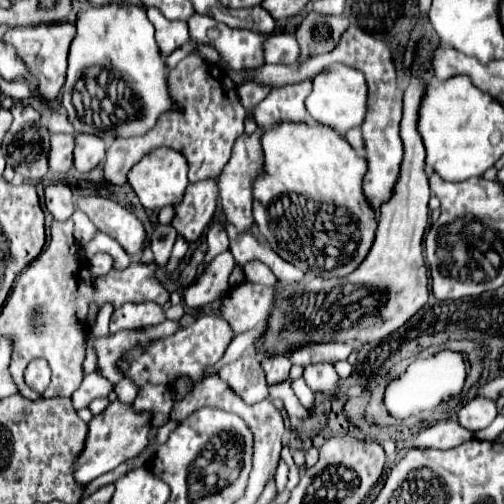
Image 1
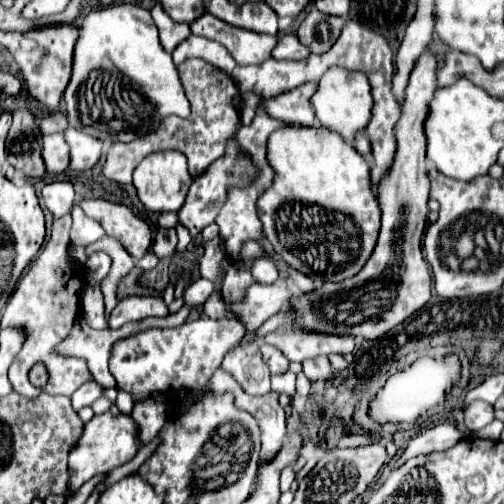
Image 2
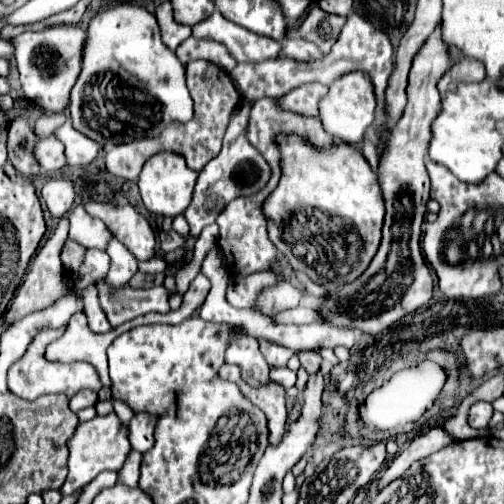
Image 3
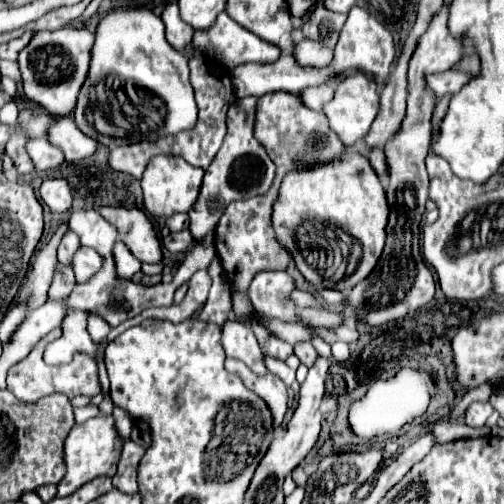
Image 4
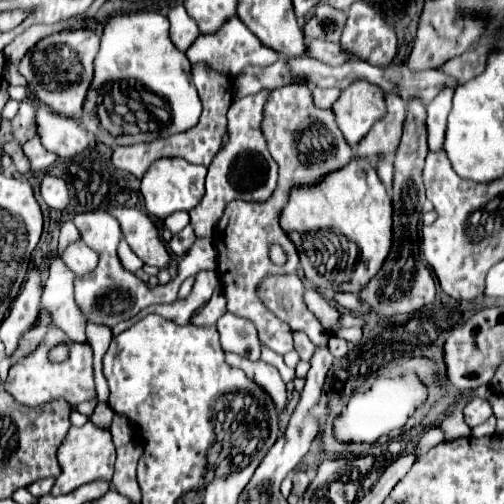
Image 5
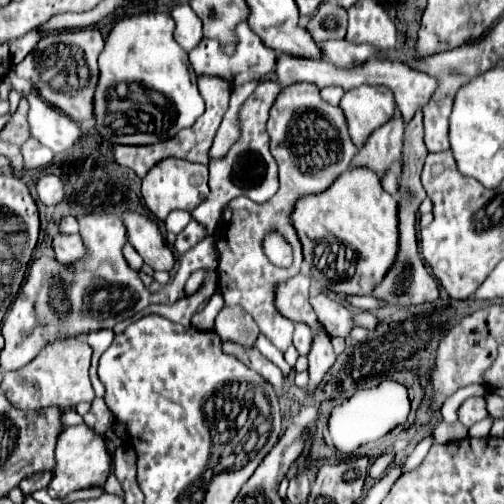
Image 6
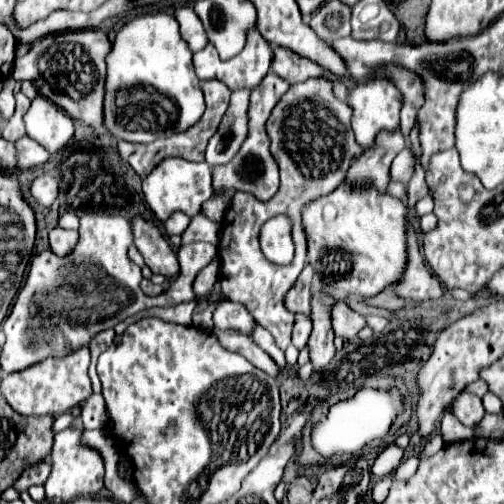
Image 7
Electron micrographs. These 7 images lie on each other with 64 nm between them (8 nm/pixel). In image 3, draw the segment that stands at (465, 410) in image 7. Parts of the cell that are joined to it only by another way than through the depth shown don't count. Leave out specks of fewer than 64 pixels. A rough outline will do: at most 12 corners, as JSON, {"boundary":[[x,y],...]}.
{"boundary":[[488,402],[470,406],[468,424],[472,428],[486,428],[492,418]]}

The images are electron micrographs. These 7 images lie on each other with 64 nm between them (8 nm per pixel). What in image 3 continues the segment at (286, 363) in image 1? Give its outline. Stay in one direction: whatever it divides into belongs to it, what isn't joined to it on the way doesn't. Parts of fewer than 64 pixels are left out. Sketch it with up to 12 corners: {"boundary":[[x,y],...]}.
{"boundary":[[258,338],[260,352],[270,366],[286,366],[290,348]]}

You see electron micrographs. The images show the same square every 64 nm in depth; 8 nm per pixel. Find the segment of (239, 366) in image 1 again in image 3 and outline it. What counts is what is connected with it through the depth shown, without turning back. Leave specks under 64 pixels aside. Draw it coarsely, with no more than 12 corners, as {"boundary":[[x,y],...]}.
{"boundary":[[232,334],[226,362],[242,366],[250,384],[268,380],[268,362],[258,340]]}

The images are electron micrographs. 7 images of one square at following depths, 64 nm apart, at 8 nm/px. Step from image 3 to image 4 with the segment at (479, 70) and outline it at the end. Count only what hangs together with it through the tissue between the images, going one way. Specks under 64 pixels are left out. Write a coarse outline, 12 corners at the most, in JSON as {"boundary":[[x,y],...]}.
{"boundary":[[446,70],[426,78],[440,98],[458,92],[470,80],[462,72]]}

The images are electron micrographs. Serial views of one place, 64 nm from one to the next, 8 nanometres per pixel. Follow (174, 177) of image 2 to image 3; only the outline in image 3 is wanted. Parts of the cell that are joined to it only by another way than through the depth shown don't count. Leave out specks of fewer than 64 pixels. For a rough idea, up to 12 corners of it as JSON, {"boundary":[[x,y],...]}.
{"boundary":[[174,152],[144,164],[148,212],[174,218],[190,206],[198,172]]}

